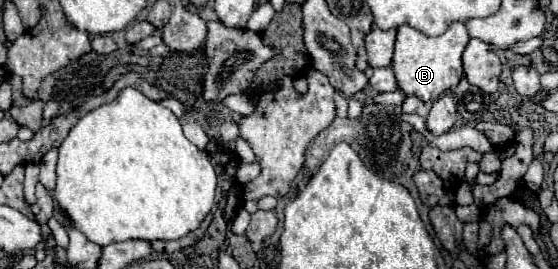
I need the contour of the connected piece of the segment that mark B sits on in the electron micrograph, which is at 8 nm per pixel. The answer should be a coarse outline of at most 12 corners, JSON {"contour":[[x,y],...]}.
{"contour":[[397,28],[391,68],[423,102],[457,88],[469,32]]}

